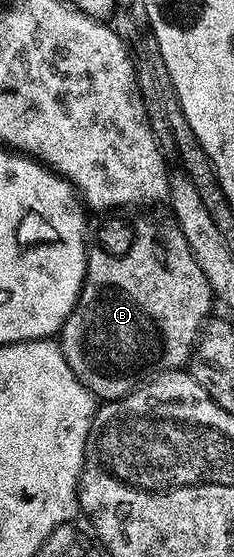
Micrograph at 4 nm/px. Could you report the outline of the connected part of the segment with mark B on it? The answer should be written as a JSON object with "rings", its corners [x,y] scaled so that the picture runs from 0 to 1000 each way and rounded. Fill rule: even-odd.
{"rings":[[[474,391],[372,427],[372,487],[244,612],[295,661],[393,711],[423,718],[526,715],[632,675],[812,652],[816,632],[889,576],[902,542],[893,503],[825,467],[825,452],[808,452],[761,406],[692,406],[628,391]]]}

